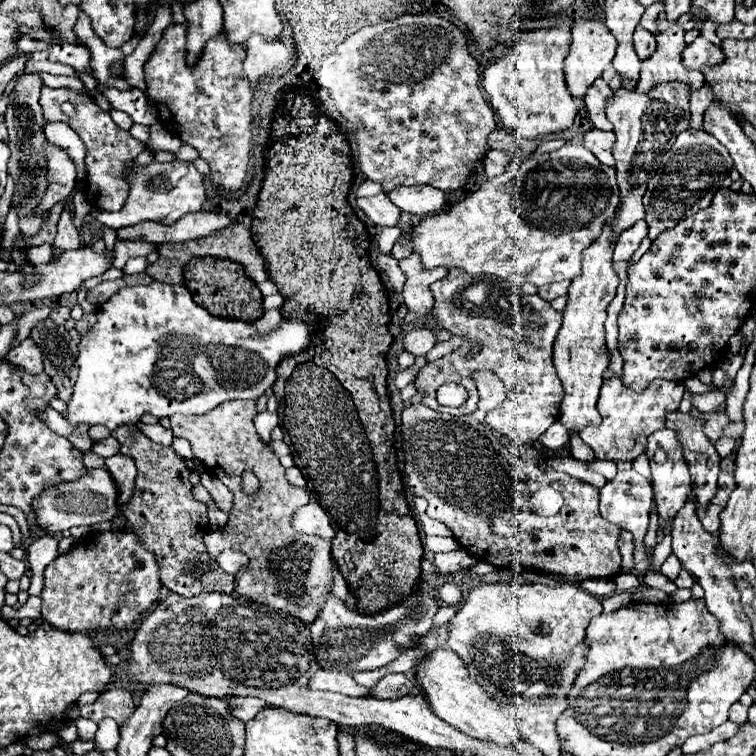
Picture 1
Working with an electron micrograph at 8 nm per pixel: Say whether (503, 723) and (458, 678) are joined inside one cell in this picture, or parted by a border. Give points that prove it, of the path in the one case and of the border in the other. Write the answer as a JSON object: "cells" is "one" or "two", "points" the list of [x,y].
{"cells":"one","points":[[473,706]]}

